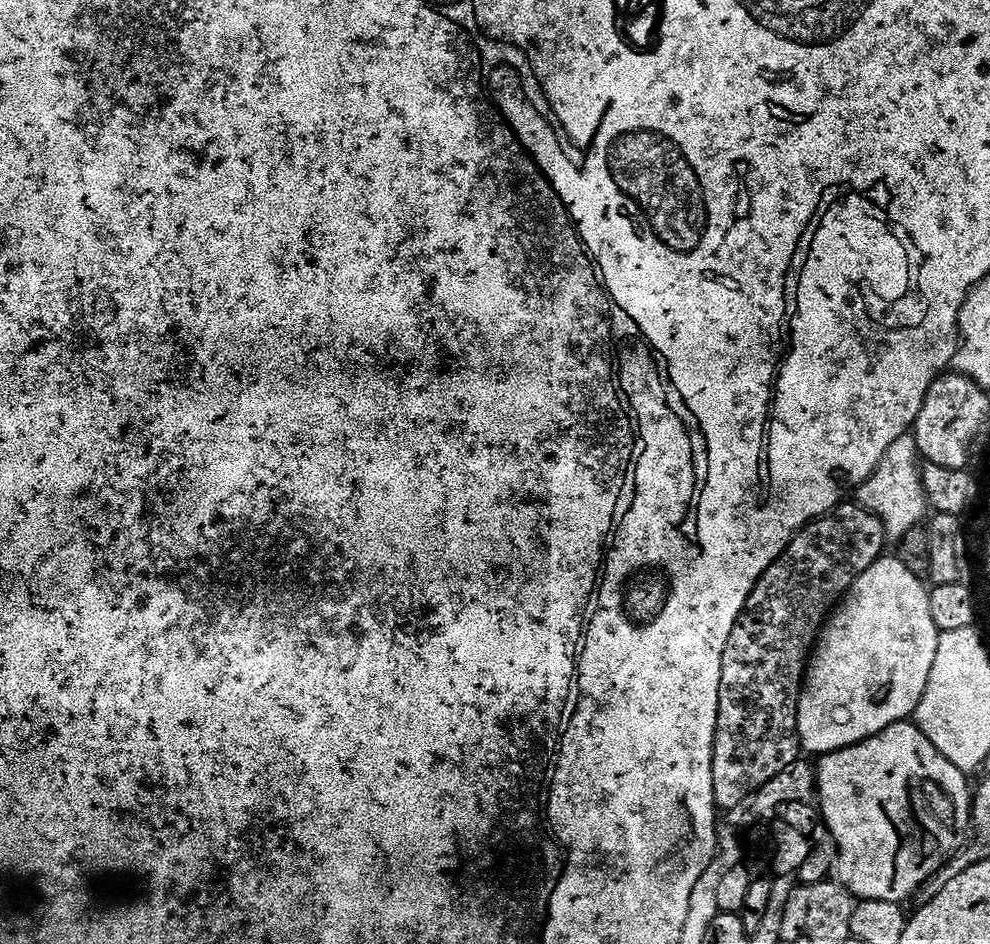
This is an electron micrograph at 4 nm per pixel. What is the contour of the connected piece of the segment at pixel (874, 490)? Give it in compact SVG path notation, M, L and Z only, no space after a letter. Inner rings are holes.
M909 434L898 438L890 450L882 458L882 462L874 470L874 474L865 484L855 489L854 500L867 512L872 512L884 524L887 539L898 542L910 530L921 527L924 511L929 511L930 505L922 478L920 477L921 465L918 461L915 435Z

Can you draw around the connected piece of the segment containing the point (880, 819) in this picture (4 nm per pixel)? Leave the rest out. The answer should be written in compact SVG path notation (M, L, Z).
M901 722L892 724L886 730L874 734L861 744L851 744L848 748L843 748L837 752L829 752L821 755L816 769L816 783L818 785L818 811L823 823L828 824L828 832L831 843L834 845L834 876L835 879L860 900L881 900L882 902L894 902L900 904L908 900L932 875L935 874L942 865L953 859L961 851L960 843L964 840L964 835L970 832L970 825L973 823L972 806L974 803L974 792L968 789L969 777L958 766L951 764L948 759L940 753L922 734L922 730L917 728L915 723Z

